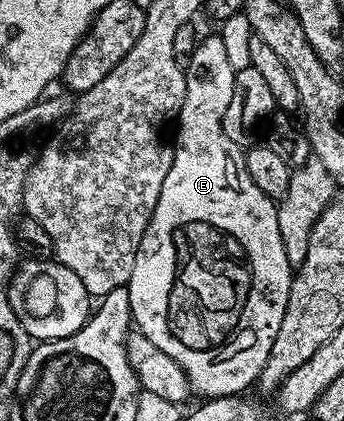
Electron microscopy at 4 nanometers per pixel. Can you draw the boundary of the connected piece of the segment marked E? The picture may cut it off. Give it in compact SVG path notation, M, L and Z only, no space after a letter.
M219 33L204 39L202 36L196 42L193 57L185 69L185 101L177 116L179 128L175 139L173 135L173 165L165 177L165 185L161 185L161 197L157 197L153 217L137 249L131 280L125 288L134 326L157 349L169 353L185 369L192 392L207 399L239 395L258 380L269 349L277 341L277 329L281 329L289 305L293 278L285 245L281 245L276 200L253 185L253 177L249 177L245 165L244 148L225 137L223 114L229 101L233 101L235 72Z

